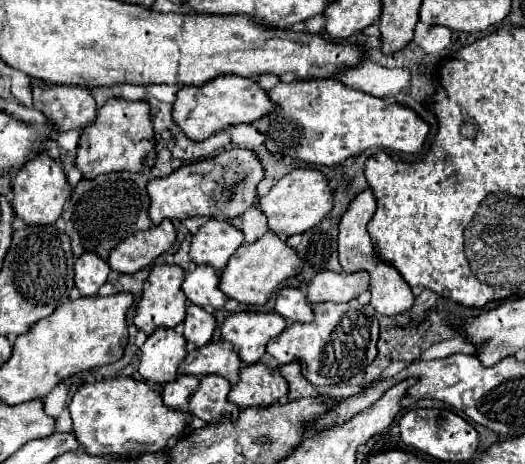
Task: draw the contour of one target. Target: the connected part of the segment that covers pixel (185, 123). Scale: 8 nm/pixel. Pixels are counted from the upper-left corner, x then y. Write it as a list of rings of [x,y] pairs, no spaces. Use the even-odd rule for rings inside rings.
[[[218,76],[204,86],[182,86],[176,94],[172,116],[178,126],[186,132],[192,140],[206,140],[208,136],[226,130],[236,124],[252,124],[260,120],[260,116],[268,116],[274,112],[276,106],[268,98],[268,94],[258,86],[258,82],[240,76]]]

